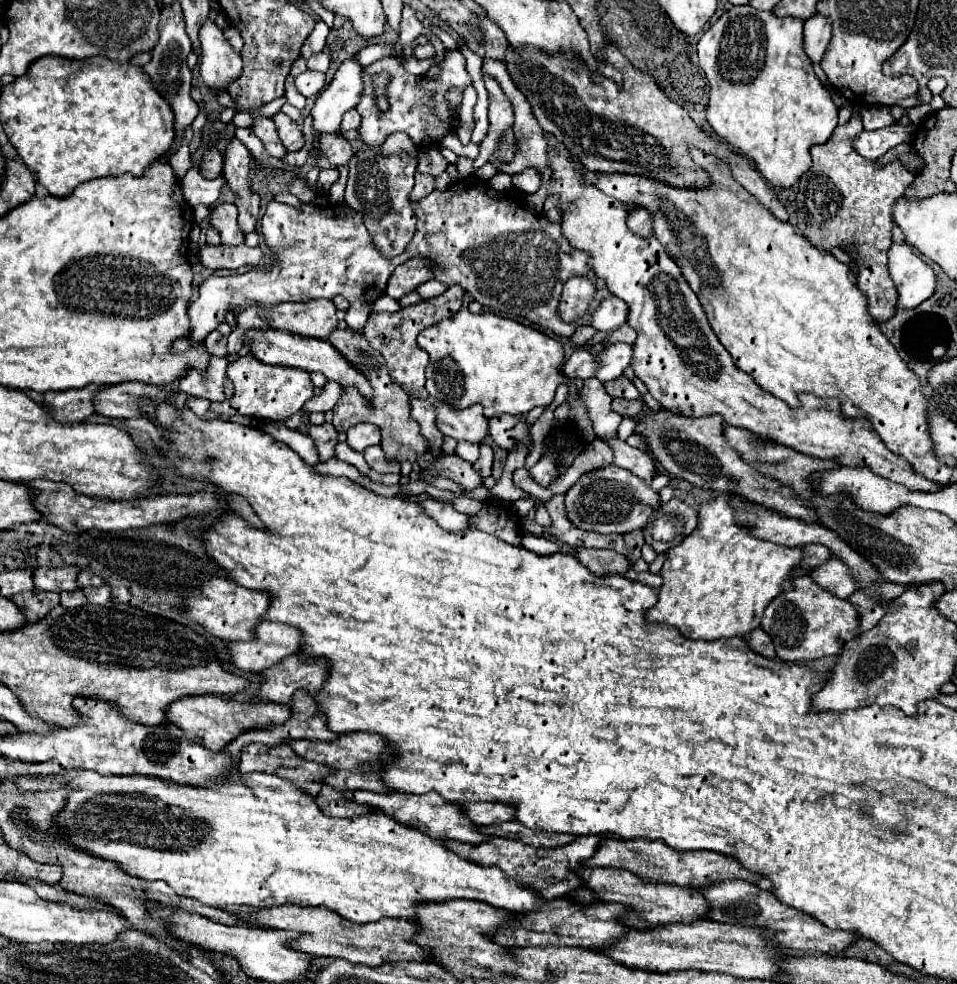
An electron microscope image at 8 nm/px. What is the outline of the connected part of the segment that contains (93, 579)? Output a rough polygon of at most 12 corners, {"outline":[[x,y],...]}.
{"outline":[[90,570],[78,574],[80,588],[84,586],[102,586],[102,578],[98,574],[90,574]]}

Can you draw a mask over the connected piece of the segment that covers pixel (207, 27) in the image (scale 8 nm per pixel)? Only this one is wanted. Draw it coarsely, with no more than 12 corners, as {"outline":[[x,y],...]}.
{"outline":[[214,20],[202,24],[200,76],[224,88],[242,74]]}

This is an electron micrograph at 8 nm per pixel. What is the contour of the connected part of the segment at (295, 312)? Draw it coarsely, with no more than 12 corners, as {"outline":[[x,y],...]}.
{"outline":[[332,300],[286,302],[262,312],[276,330],[326,340]]}

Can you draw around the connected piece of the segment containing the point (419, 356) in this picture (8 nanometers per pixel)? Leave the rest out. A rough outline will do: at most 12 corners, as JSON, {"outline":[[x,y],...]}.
{"outline":[[462,286],[398,312],[372,312],[364,336],[390,378],[428,398],[422,330],[452,318]]}

